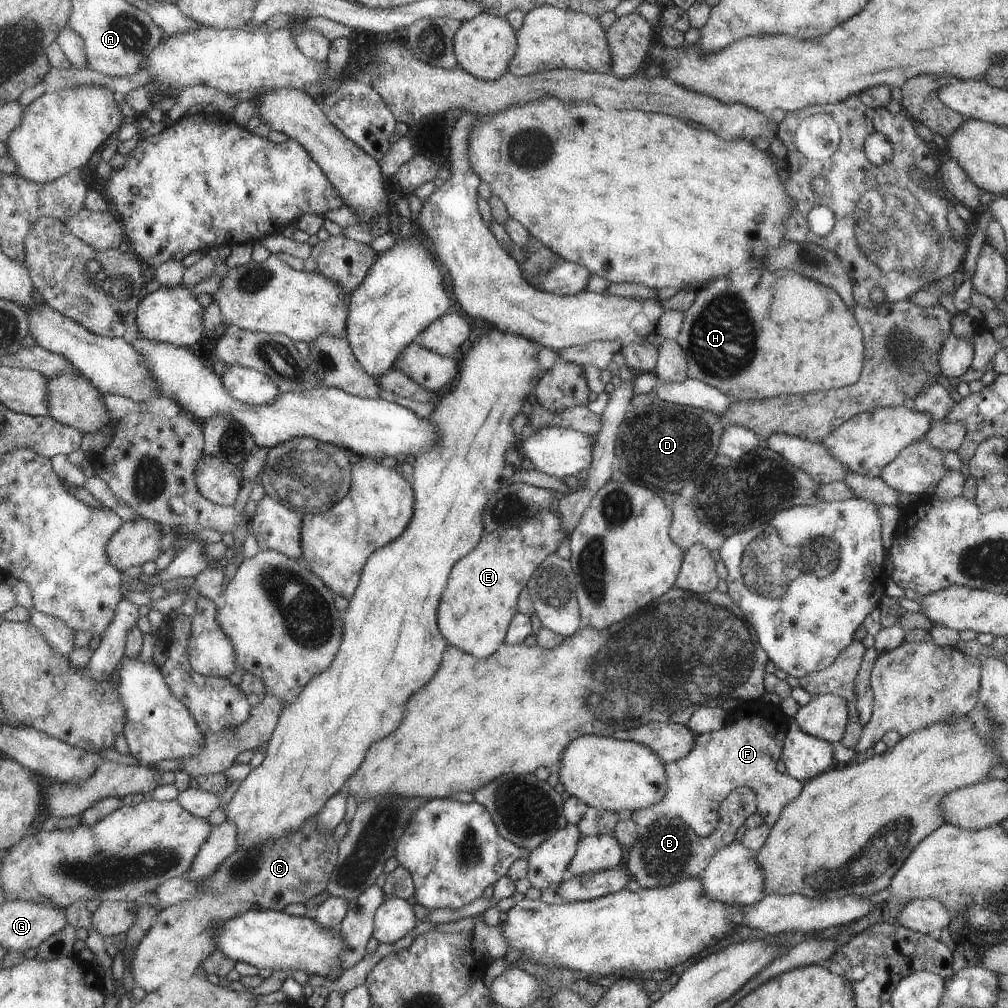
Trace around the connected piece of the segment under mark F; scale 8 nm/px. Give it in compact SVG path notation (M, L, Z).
M774 704L768 706L766 711L740 712L740 710L730 709L721 728L699 733L696 736L694 748L685 757L665 764L668 787L662 800L653 806L633 811L631 819L642 830L649 825L654 825L654 822L661 817L677 817L686 822L696 835L704 837L714 832L714 828L718 825L719 806L730 792L735 788L750 787L755 794L755 812L761 816L763 823L769 827L773 826L781 810L802 792L804 785L786 773L779 774L775 770L775 760L779 758L779 752L782 752L781 740L783 740L783 736L786 736L785 730L788 729L789 721L790 719L780 712L780 709Z

